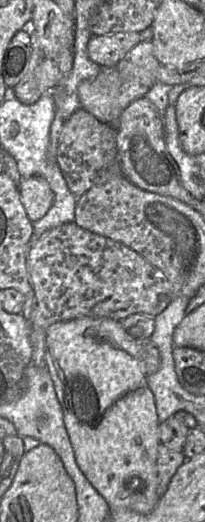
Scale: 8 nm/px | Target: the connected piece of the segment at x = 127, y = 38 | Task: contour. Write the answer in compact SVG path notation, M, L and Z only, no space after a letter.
M133 31L91 36L88 57L100 67L114 67L139 41L139 32Z

